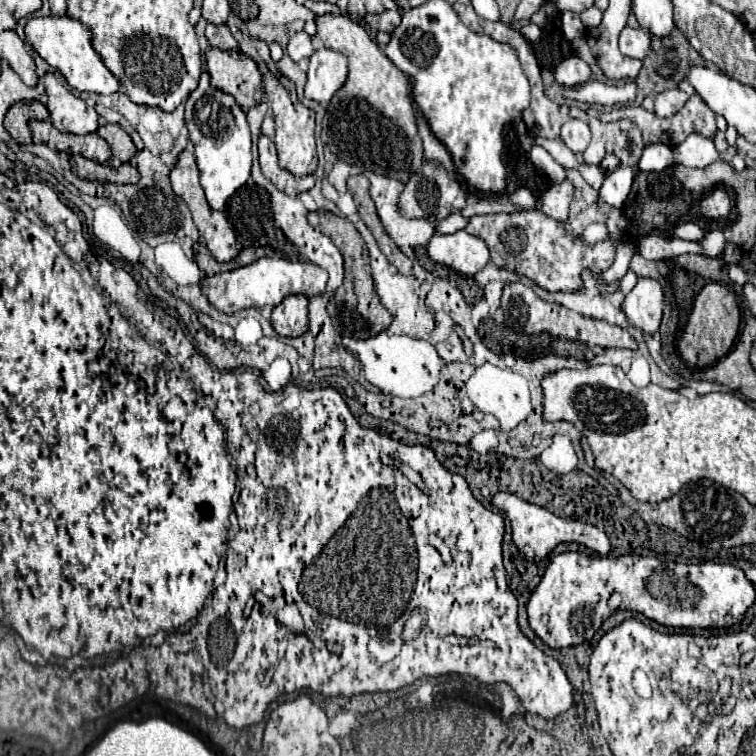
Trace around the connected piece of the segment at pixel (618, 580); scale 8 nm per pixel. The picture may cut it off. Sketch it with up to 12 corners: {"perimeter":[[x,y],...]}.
{"perimeter":[[559,553],[531,593],[551,649],[617,609],[665,627],[741,621],[732,564]]}

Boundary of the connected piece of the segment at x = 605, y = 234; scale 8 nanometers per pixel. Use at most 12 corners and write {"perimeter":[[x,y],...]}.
{"perimeter":[[605,223],[589,225],[583,235],[587,243],[609,239]]}

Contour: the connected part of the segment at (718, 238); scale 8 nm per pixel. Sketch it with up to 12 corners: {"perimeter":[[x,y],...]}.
{"perimeter":[[707,231],[699,245],[703,255],[721,257],[725,237],[721,231]]}

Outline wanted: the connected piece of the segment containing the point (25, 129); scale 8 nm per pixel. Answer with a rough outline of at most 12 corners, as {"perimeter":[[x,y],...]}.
{"perimeter":[[15,103],[5,115],[5,129],[19,145],[31,143],[31,109]]}

